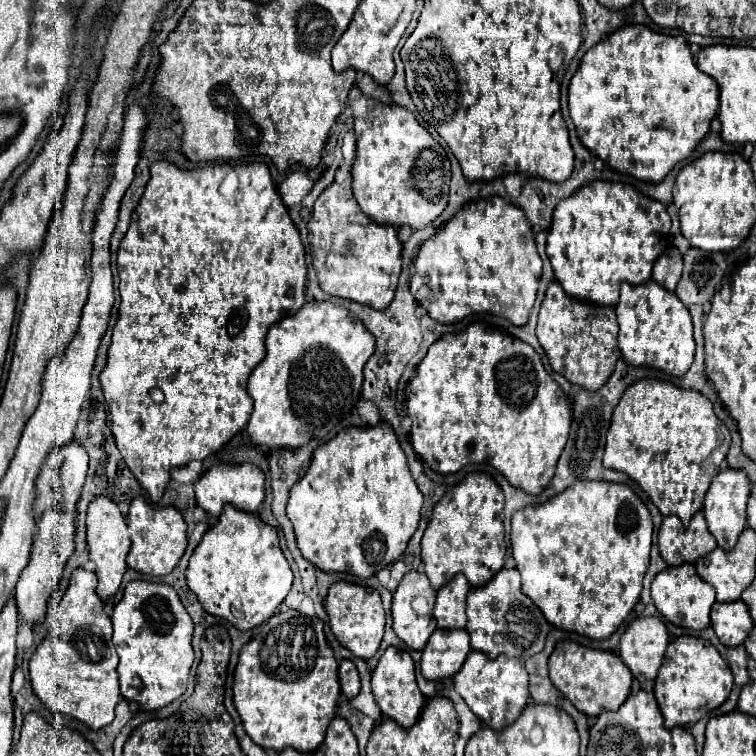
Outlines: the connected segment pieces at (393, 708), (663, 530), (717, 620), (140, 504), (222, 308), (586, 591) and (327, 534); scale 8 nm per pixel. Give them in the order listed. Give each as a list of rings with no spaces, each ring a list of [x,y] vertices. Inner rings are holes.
[[[390,646],[382,654],[376,670],[372,672],[372,692],[374,692],[376,704],[380,706],[382,714],[388,716],[388,718],[392,718],[400,726],[408,728],[408,726],[412,726],[418,720],[420,710],[424,706],[424,696],[422,696],[422,692],[416,686],[414,662],[412,662],[412,658],[410,658],[410,654],[406,650]]]
[[[696,512],[688,526],[682,526],[680,518],[676,518],[676,516],[666,516],[662,520],[662,526],[658,532],[658,548],[660,548],[660,556],[666,560],[668,566],[680,566],[686,562],[694,564],[698,558],[706,556],[708,552],[712,552],[716,548],[716,538],[712,538],[712,534],[708,532],[702,512]]]
[[[742,600],[714,602],[710,612],[712,628],[724,646],[740,646],[754,628],[748,606]]]
[[[136,496],[130,504],[126,524],[128,524],[130,540],[132,540],[130,554],[126,558],[128,566],[132,570],[148,574],[148,576],[170,574],[186,550],[186,522],[184,522],[182,514],[172,506],[154,508],[142,496]]]
[[[158,160],[152,164],[150,174],[152,174],[150,182],[146,184],[144,196],[134,210],[134,218],[118,250],[118,260],[116,260],[118,274],[120,274],[118,290],[120,290],[122,302],[120,302],[118,322],[112,334],[112,344],[108,350],[108,362],[100,374],[100,382],[104,388],[104,398],[106,398],[106,408],[108,408],[108,426],[116,438],[116,446],[126,466],[130,468],[130,472],[136,476],[140,486],[148,492],[150,500],[158,502],[170,478],[168,474],[170,468],[186,466],[192,460],[204,460],[208,454],[228,444],[232,436],[238,434],[246,426],[250,412],[252,412],[252,398],[248,396],[248,390],[246,390],[248,378],[266,354],[264,338],[268,334],[268,328],[280,318],[286,318],[288,314],[296,314],[296,310],[304,306],[306,262],[304,262],[304,246],[300,242],[298,228],[290,220],[288,210],[276,192],[276,186],[272,182],[272,176],[266,164],[262,162],[237,166],[222,164],[183,170],[174,166],[170,160]],[[154,388],[160,388],[164,392],[164,402],[156,404],[150,398],[150,390]]]
[[[592,480],[592,482],[574,482],[568,490],[564,490],[562,494],[556,494],[548,502],[536,504],[536,506],[526,506],[526,508],[514,512],[510,542],[512,542],[512,556],[516,560],[516,568],[518,568],[520,576],[522,576],[522,592],[542,610],[542,614],[546,616],[546,620],[550,624],[554,624],[556,628],[572,630],[572,632],[584,634],[584,636],[588,636],[592,640],[604,640],[604,638],[608,638],[624,622],[624,618],[632,612],[632,608],[638,602],[638,596],[640,596],[640,590],[642,590],[642,578],[644,578],[644,574],[648,570],[648,564],[650,564],[652,516],[650,516],[648,508],[644,506],[644,502],[626,484],[598,482],[598,480]]]
[[[378,422],[376,426],[362,428],[350,426],[318,446],[308,472],[290,490],[286,514],[294,526],[298,548],[308,562],[324,572],[352,572],[360,578],[370,578],[396,562],[404,552],[406,542],[418,528],[420,508],[422,492],[408,470],[398,438],[390,424]]]

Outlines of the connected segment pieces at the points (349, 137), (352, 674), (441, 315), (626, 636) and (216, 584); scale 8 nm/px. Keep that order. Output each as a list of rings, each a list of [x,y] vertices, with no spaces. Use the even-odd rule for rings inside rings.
[[[348,130],[348,132],[346,132],[346,136],[344,136],[344,142],[342,142],[344,160],[346,160],[348,164],[352,164],[352,158],[354,158],[354,144],[356,144],[356,140],[354,140],[354,132],[352,132],[352,130]]]
[[[340,660],[340,670],[338,670],[338,678],[340,678],[340,688],[342,694],[346,698],[354,698],[360,692],[360,678],[358,678],[358,670],[350,660]]]
[[[500,196],[486,200],[470,200],[456,212],[430,240],[420,246],[420,252],[414,260],[416,274],[410,280],[410,292],[418,300],[420,306],[426,308],[428,316],[440,324],[452,324],[468,314],[490,312],[504,314],[516,326],[524,326],[528,322],[528,312],[534,306],[538,280],[542,276],[542,260],[536,252],[536,244],[530,232],[530,224],[524,218],[524,212],[504,202]],[[526,234],[526,244],[520,242],[520,236]]]
[[[658,616],[632,620],[620,638],[620,658],[640,682],[654,680],[668,646],[668,630]]]
[[[224,506],[218,522],[204,534],[202,542],[196,546],[188,562],[186,582],[188,588],[198,596],[198,602],[204,606],[208,614],[226,618],[238,630],[250,630],[266,622],[284,602],[292,586],[292,570],[280,550],[280,536],[276,528],[262,522],[256,514],[236,510],[234,506]]]

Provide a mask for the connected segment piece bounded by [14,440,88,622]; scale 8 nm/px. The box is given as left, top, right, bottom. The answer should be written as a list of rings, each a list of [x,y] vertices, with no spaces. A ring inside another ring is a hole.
[[[68,442],[66,446],[60,446],[52,450],[40,478],[38,478],[38,496],[34,504],[36,512],[36,524],[38,534],[34,540],[34,548],[30,554],[28,566],[22,570],[20,580],[14,590],[14,598],[18,604],[18,612],[22,620],[30,622],[42,622],[46,612],[46,602],[56,590],[58,578],[68,562],[68,558],[74,554],[74,516],[76,516],[76,502],[80,498],[84,478],[88,470],[88,452],[78,442]]]

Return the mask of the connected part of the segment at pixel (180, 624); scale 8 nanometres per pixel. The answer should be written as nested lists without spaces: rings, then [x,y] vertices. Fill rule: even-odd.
[[[130,582],[124,588],[122,600],[114,606],[112,624],[112,642],[120,656],[120,694],[130,702],[138,702],[144,710],[158,710],[182,696],[194,662],[194,650],[190,644],[194,624],[176,590],[162,582]]]

